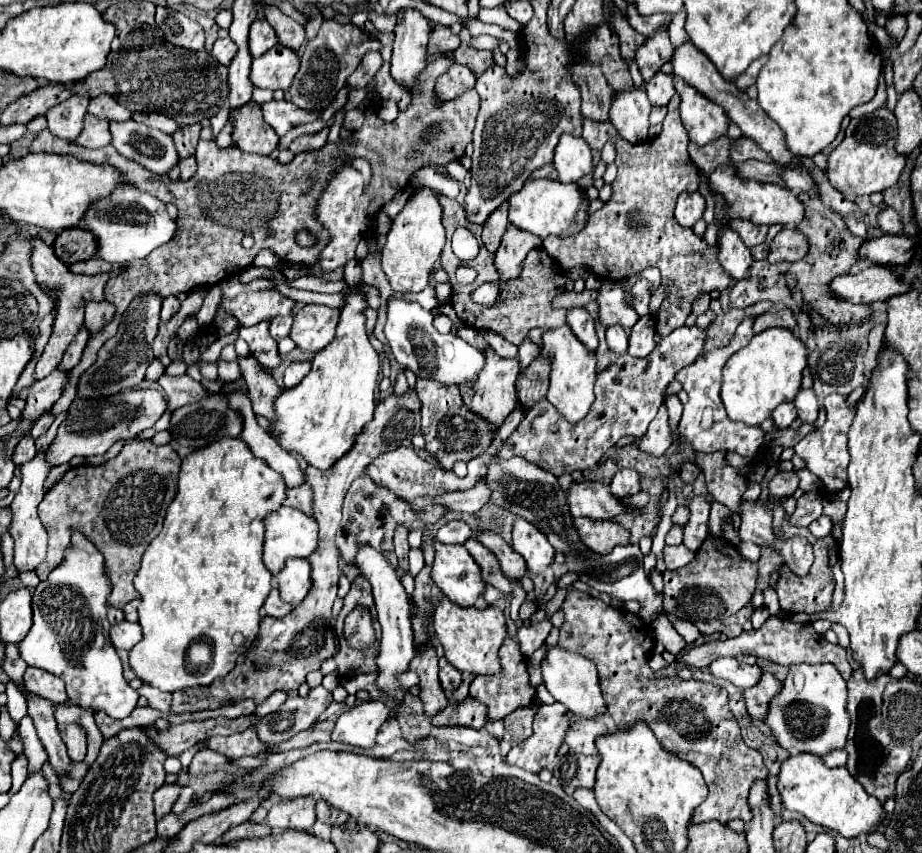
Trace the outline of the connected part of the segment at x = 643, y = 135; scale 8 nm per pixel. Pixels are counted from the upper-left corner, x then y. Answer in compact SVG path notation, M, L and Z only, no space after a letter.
M634 89L628 93L616 93L610 109L610 123L630 143L642 143L648 139L652 105L644 91Z

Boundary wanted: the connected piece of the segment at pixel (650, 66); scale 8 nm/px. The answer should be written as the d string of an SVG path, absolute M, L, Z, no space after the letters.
M658 31L652 39L646 39L646 43L636 51L636 63L644 79L650 81L652 75L658 73L660 67L672 59L672 55L674 55L674 47L668 39L668 33Z

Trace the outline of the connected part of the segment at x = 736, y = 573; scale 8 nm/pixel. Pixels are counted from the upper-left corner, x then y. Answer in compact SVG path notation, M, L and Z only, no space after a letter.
M708 533L702 547L696 551L696 557L686 567L664 571L662 607L666 607L668 615L694 623L702 635L712 635L722 629L724 619L728 619L750 602L757 576L757 564L746 561L738 549L726 539Z

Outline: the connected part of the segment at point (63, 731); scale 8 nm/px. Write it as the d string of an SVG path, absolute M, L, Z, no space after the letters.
M78 723L58 725L60 735L68 747L68 757L72 761L84 761L86 757L86 731Z

